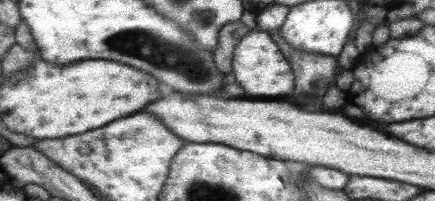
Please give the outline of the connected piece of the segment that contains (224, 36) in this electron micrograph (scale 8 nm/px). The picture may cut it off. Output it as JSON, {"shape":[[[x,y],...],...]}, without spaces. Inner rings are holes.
{"shape":[[[241,20],[227,22],[225,26],[221,26],[217,46],[212,54],[217,56],[217,66],[221,66],[221,70],[225,70],[225,74],[231,72],[233,50],[249,31],[250,29]]]}

